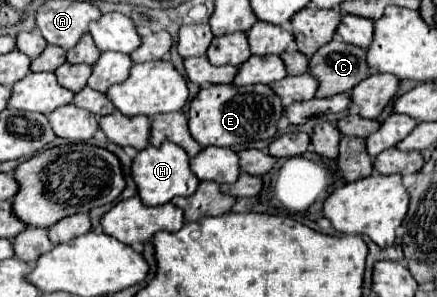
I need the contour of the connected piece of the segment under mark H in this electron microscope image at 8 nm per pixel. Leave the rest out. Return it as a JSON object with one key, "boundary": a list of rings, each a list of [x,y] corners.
{"boundary":[[[165,142],[157,148],[149,146],[149,148],[141,150],[137,154],[137,158],[133,160],[131,170],[133,170],[135,184],[139,188],[139,198],[147,206],[167,204],[175,196],[191,196],[197,190],[197,184],[201,182],[201,180],[197,180],[197,176],[193,176],[191,168],[189,168],[187,152],[183,152],[181,146],[177,146],[173,142]]]}

